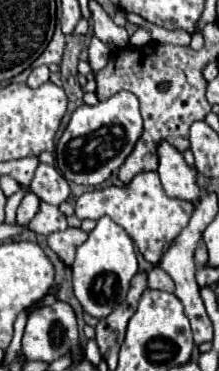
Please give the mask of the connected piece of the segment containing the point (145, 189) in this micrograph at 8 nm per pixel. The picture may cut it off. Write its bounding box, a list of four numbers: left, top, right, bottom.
[75,171,195,265]

